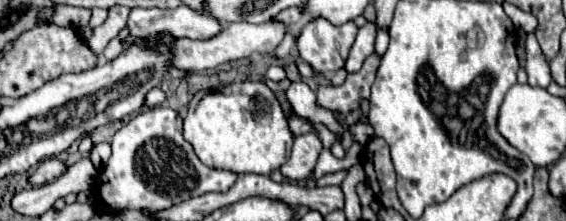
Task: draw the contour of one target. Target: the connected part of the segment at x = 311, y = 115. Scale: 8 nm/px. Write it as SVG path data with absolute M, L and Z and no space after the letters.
M303 81L291 83L289 89L285 91L285 95L299 117L305 117L305 119L315 121L315 123L323 123L331 131L341 133L341 125L337 123L333 113L329 109L323 109L321 105L317 105L317 95L309 89L307 83L303 83Z

